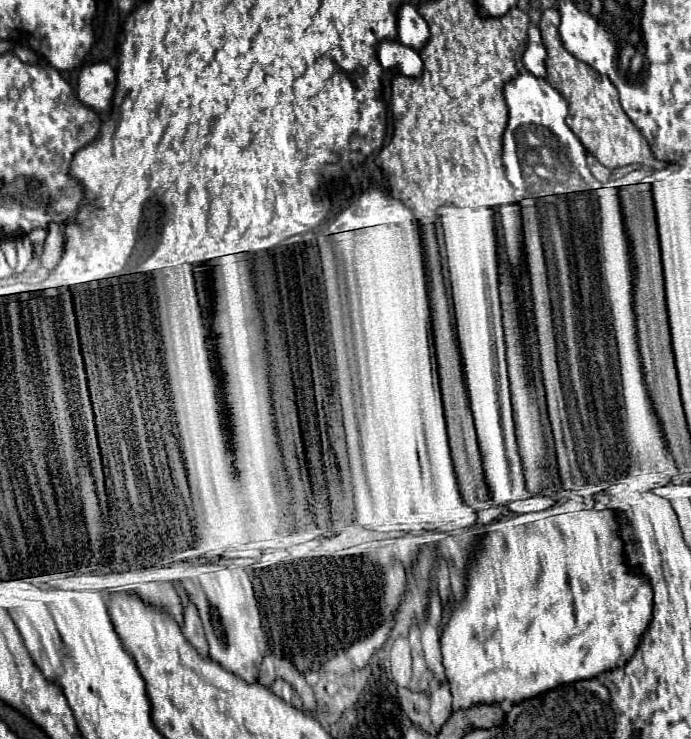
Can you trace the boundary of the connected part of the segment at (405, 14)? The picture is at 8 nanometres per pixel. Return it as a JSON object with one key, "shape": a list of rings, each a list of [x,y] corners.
{"shape":[[[401,4],[397,10],[397,32],[399,42],[405,46],[411,46],[415,50],[423,48],[423,44],[429,38],[427,22],[421,18],[417,8],[413,4]]]}

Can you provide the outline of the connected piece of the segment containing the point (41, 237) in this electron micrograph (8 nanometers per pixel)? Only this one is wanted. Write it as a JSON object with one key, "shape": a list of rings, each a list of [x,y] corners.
{"shape":[[[33,230],[33,232],[29,232],[29,240],[31,240],[31,244],[33,244],[33,254],[35,254],[35,256],[41,256],[45,238],[47,238],[47,232],[45,232],[45,230]]]}

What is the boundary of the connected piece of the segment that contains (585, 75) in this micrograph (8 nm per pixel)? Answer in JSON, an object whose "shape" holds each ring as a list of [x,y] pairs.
{"shape":[[[549,8],[543,12],[541,22],[541,36],[543,44],[547,48],[547,78],[553,88],[557,88],[565,100],[569,102],[569,116],[567,126],[573,130],[573,134],[581,140],[581,144],[587,148],[589,154],[593,154],[603,166],[607,168],[619,168],[627,164],[643,164],[647,168],[653,168],[657,162],[647,140],[643,134],[633,126],[629,116],[625,114],[617,88],[611,84],[607,76],[601,76],[585,62],[571,56],[559,38],[559,12],[555,8]]]}

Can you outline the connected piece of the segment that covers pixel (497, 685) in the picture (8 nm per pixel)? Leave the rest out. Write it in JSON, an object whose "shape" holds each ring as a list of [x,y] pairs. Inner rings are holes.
{"shape":[[[570,493],[567,497],[559,498],[551,508],[541,512],[514,514],[501,516],[493,526],[493,530],[487,530],[475,540],[475,562],[467,570],[467,582],[465,582],[465,596],[453,610],[447,626],[441,634],[441,656],[443,656],[443,670],[445,670],[445,682],[449,684],[451,696],[453,696],[453,710],[465,710],[467,706],[475,706],[475,702],[491,702],[501,704],[503,700],[509,702],[523,702],[527,698],[535,698],[547,690],[553,690],[561,684],[571,684],[579,680],[595,678],[603,672],[615,670],[623,666],[631,654],[635,652],[643,630],[647,628],[651,620],[651,606],[653,606],[653,592],[645,578],[639,574],[633,574],[631,568],[625,564],[623,558],[623,542],[617,534],[617,520],[611,510],[587,510],[582,497]],[[501,612],[499,626],[497,622],[491,622],[491,614]]]}

